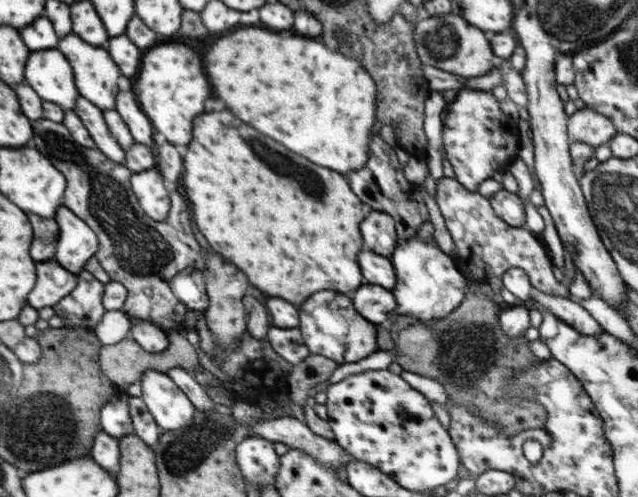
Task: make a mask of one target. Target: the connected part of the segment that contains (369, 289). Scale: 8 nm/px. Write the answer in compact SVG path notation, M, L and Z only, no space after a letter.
M376 284L359 286L359 290L355 290L355 296L351 297L355 310L377 326L387 318L392 318L399 305L392 290Z

